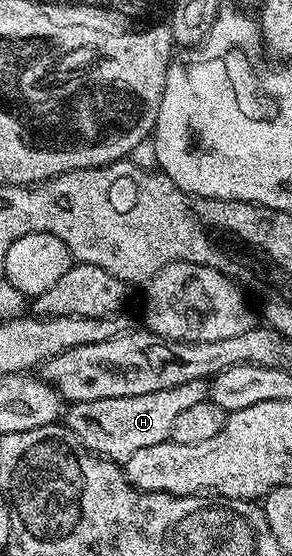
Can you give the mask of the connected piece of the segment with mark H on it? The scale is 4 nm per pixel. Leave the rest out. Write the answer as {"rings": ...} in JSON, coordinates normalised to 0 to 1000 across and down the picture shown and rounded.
{"rings":[[[702,685],[623,687],[623,694],[596,694],[582,701],[527,701],[527,709],[349,716],[291,727],[247,727],[226,741],[226,761],[308,813],[363,827],[421,831],[445,824],[445,817],[500,802],[541,802],[541,795],[579,790],[596,752],[610,752],[610,745],[630,743],[647,730],[716,718],[716,712],[719,698]]]}

